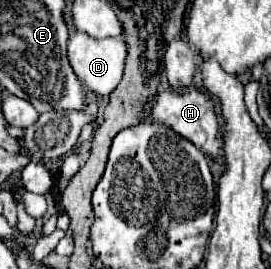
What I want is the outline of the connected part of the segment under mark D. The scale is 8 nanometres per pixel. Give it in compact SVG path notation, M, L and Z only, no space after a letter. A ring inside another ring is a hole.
M74 33L68 39L68 61L76 77L84 83L86 91L96 93L98 97L110 95L122 79L124 71L124 57L126 57L126 43L122 37L106 37L106 39L92 39L86 33Z

